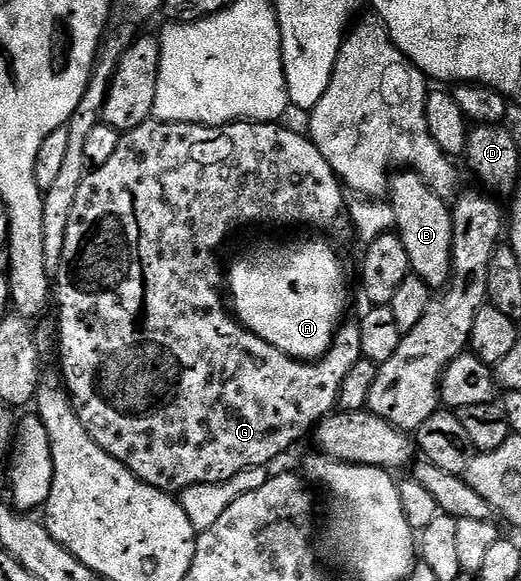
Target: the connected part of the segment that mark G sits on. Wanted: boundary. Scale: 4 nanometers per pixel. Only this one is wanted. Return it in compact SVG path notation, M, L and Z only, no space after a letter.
M151 119L145 121L140 127L136 127L132 131L122 134L120 147L116 147L116 152L112 154L112 159L108 159L108 163L104 163L104 167L90 169L85 179L80 183L80 192L76 195L76 207L72 207L72 219L68 219L68 235L64 243L62 262L56 274L58 349L62 352L62 377L66 380L66 382L64 382L64 388L66 392L69 393L71 401L74 402L76 415L80 419L80 423L84 423L84 431L88 431L88 435L92 435L92 439L100 448L108 451L108 455L112 455L120 463L124 463L128 467L128 471L135 473L144 483L148 483L157 489L163 489L165 493L171 495L180 495L188 487L196 487L204 483L224 483L224 479L232 479L232 475L240 475L240 471L248 471L248 467L270 465L274 463L274 460L276 460L281 453L288 452L297 441L302 441L305 437L307 440L307 438L313 434L317 425L338 409L338 400L340 399L342 384L347 376L351 374L352 367L356 367L356 363L363 360L362 348L360 347L360 324L357 320L347 320L345 323L339 325L338 334L334 337L334 342L330 344L330 350L316 361L297 361L295 357L284 355L284 351L280 351L276 347L264 343L264 339L260 339L252 331L244 328L241 321L239 321L228 308L228 301L224 296L224 265L222 269L222 261L218 258L218 248L229 239L230 233L236 232L237 229L244 228L245 225L311 225L314 231L326 231L322 229L332 228L341 217L343 220L344 186L340 178L332 171L332 167L328 167L328 159L324 159L324 155L320 155L320 151L309 137L292 135L292 131L282 128L281 124L259 123L256 121L232 121L229 125L183 125L181 121Z

